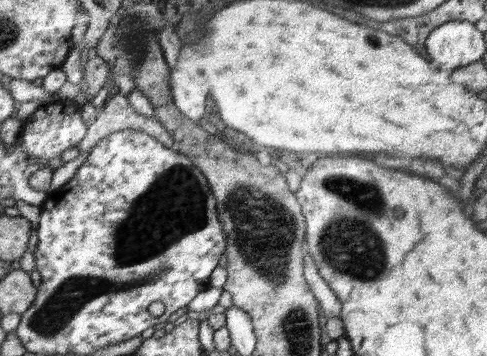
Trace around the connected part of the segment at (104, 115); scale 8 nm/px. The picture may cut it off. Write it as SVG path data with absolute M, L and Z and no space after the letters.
M118 93L111 99L107 99L102 109L97 111L94 123L88 125L86 134L75 147L80 153L86 153L102 138L116 131L126 130L144 131L169 148L175 143L175 139L171 137L162 123L136 113L128 102L128 98Z

